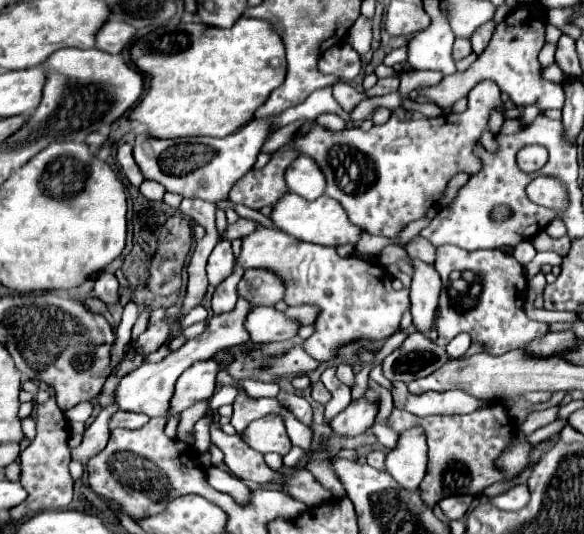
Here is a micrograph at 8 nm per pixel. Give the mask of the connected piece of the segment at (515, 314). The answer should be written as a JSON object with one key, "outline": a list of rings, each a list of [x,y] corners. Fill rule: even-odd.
{"outline":[[[444,245],[436,249],[434,267],[442,277],[438,313],[434,321],[434,327],[438,331],[438,345],[446,347],[456,335],[468,333],[472,337],[472,343],[480,343],[486,353],[500,355],[548,333],[546,323],[534,323],[524,313],[528,281],[524,267],[510,253],[502,253],[500,249],[464,251],[454,245]],[[456,271],[474,273],[478,283],[452,283],[450,275]]]}

